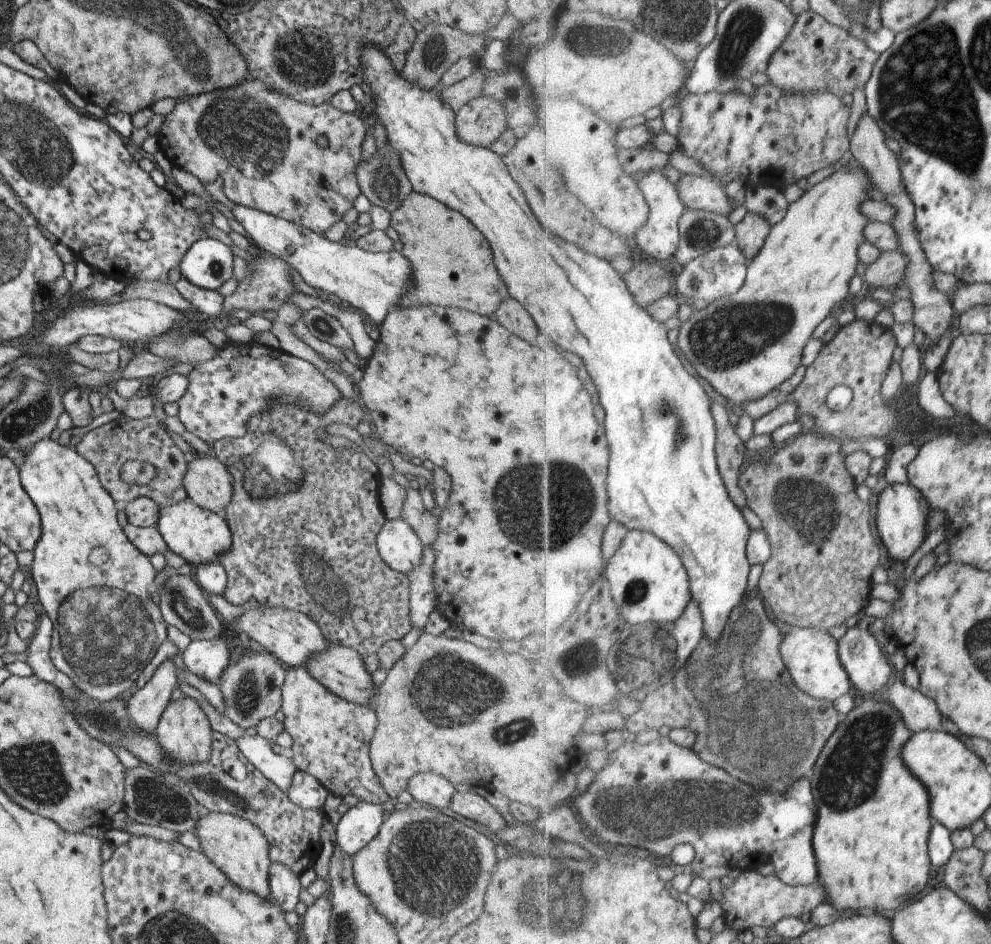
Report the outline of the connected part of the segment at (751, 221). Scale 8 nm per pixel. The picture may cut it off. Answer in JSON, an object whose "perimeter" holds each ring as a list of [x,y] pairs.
{"perimeter":[[[747,213],[743,221],[736,225],[735,242],[749,262],[761,252],[771,231],[770,222],[757,213]]]}

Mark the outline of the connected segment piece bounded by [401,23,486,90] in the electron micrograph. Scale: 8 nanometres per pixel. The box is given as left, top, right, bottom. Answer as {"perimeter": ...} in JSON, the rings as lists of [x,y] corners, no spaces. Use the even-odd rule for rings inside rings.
{"perimeter":[[[425,24],[422,30],[416,32],[413,44],[407,51],[402,77],[425,90],[439,85],[443,73],[459,58],[479,55],[486,47],[483,36],[468,35],[457,29],[440,24]]]}

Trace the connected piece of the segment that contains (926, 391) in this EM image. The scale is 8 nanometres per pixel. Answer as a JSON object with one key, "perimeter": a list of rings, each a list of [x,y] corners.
{"perimeter":[[[927,372],[917,384],[917,404],[936,421],[945,422],[955,416],[955,410],[947,403],[938,386],[937,373]]]}

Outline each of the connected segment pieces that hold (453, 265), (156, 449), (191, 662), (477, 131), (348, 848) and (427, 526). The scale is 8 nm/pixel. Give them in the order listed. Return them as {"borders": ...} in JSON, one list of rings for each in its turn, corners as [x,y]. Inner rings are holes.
{"borders":[[[[411,191],[401,206],[390,214],[389,226],[397,232],[403,245],[401,254],[410,262],[412,272],[410,288],[406,289],[406,294],[398,300],[396,307],[437,304],[489,316],[495,312],[501,300],[505,300],[507,290],[493,268],[493,258],[487,242],[460,212],[446,207],[430,196]]],[[[152,414],[142,419],[109,421],[85,433],[73,448],[92,464],[100,485],[119,506],[137,497],[150,498],[159,508],[187,499],[182,483],[187,464],[181,451]],[[127,461],[151,463],[156,468],[156,475],[146,485],[127,484],[120,477],[120,468]]],[[[219,636],[211,640],[191,641],[183,650],[179,660],[185,664],[186,670],[201,680],[212,683],[220,677],[232,657],[229,646],[223,637]]],[[[480,94],[454,116],[455,134],[467,144],[487,147],[507,129],[506,110],[492,96]]],[[[356,802],[339,817],[336,834],[333,836],[334,844],[353,856],[377,834],[384,817],[381,805]]],[[[406,491],[400,518],[413,529],[423,547],[431,548],[438,535],[438,516],[423,506],[418,491]]]]}

